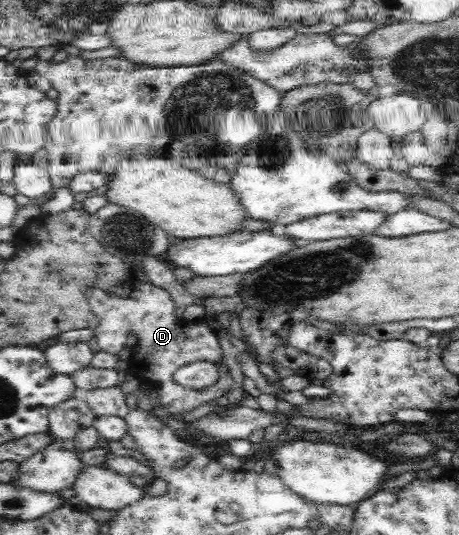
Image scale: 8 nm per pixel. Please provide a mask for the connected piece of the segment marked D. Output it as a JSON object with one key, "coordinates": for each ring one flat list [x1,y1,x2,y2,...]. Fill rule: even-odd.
{"coordinates":[[135,283,134,291,127,298,93,288,89,292,89,301,93,314,98,318,98,325,92,329,92,337,97,341,99,350,117,355,124,347,127,334,133,332,137,341,130,347,129,373,145,385,159,388,162,405,169,412,193,410,215,398,223,398,233,388,235,382,229,367,223,362,223,350,212,323,206,318,179,319,175,315,175,301,164,288,151,283],[199,361,216,366,218,377,214,383,197,390,181,386,173,379,173,374,181,366]]}

